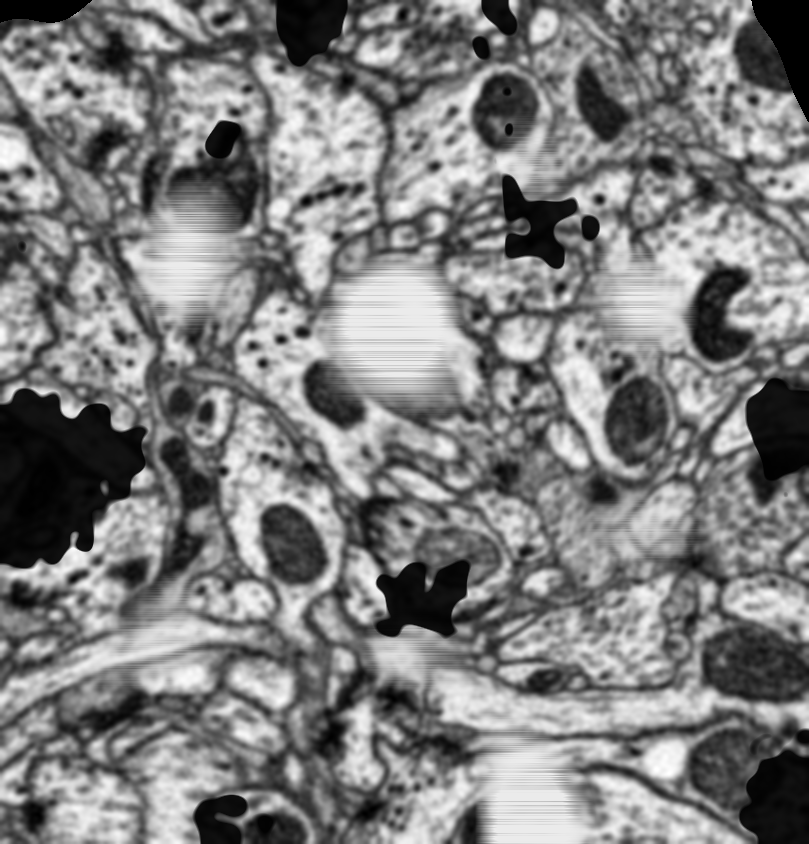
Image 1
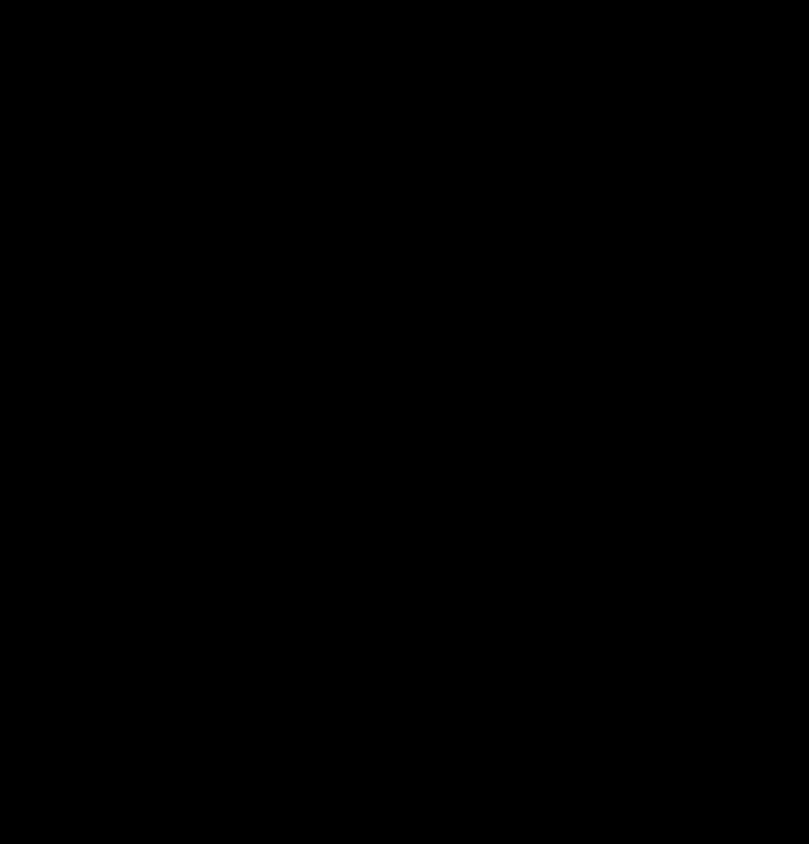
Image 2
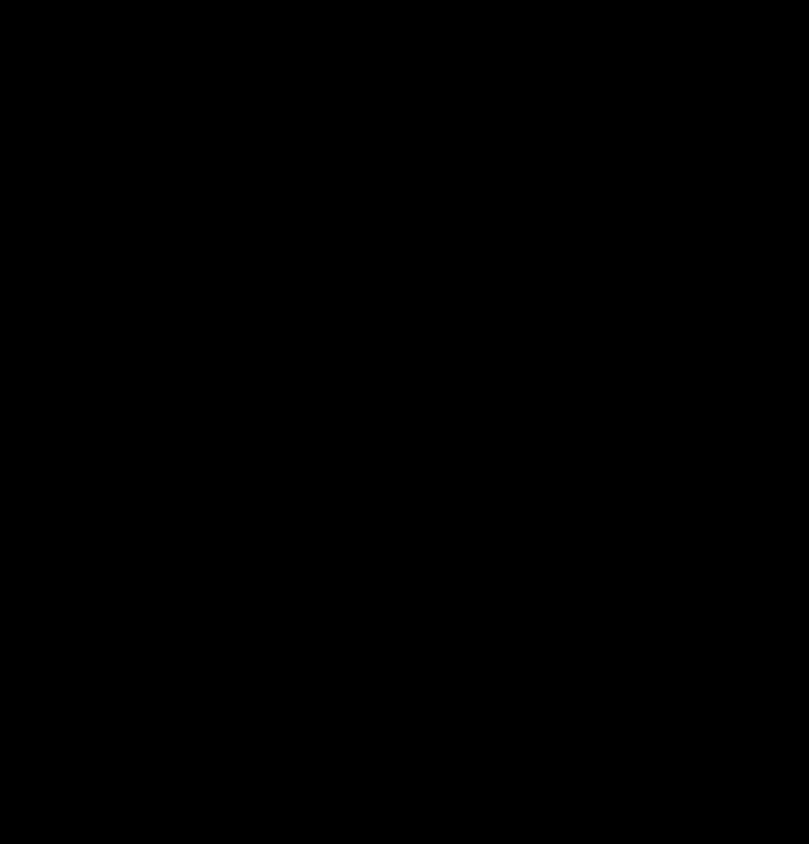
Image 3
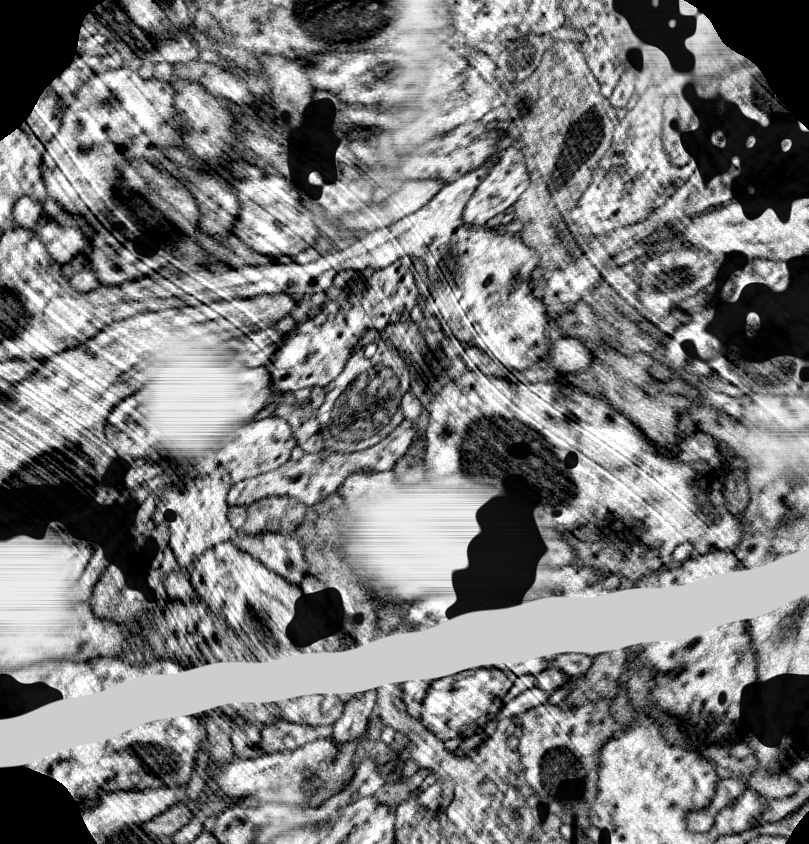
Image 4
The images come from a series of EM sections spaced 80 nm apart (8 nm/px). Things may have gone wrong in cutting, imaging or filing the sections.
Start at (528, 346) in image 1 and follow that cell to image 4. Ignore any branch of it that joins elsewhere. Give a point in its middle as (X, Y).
(415, 687)

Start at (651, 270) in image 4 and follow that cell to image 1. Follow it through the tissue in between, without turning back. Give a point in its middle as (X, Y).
(122, 416)

